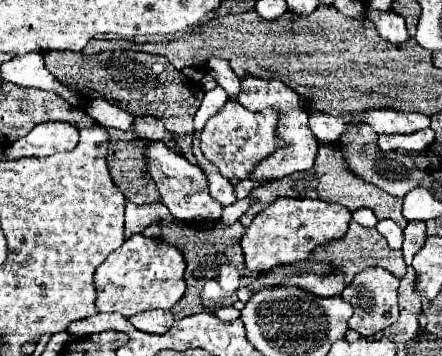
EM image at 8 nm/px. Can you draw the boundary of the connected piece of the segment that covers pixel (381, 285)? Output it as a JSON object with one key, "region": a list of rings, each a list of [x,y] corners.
{"region":[[[368,267],[354,275],[352,283],[342,291],[342,299],[354,307],[354,315],[348,321],[348,327],[358,331],[364,337],[370,337],[378,331],[384,331],[398,319],[398,277],[388,273],[382,267]]]}

